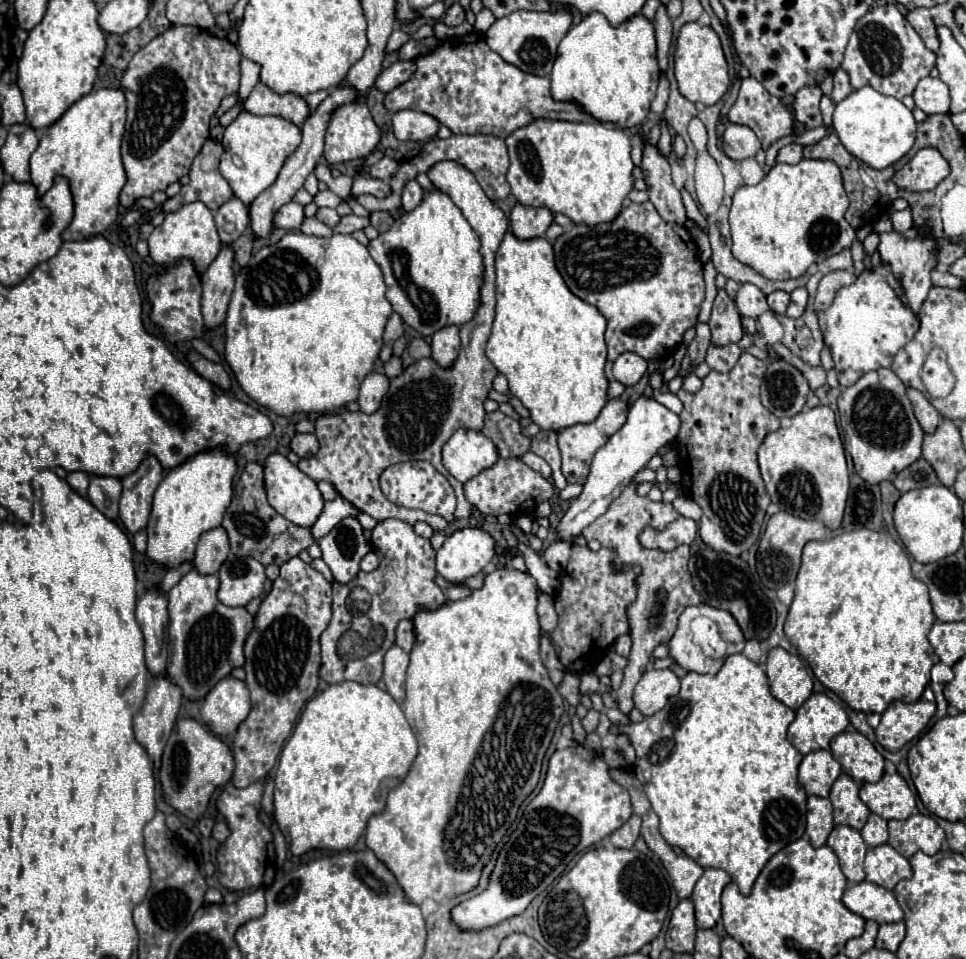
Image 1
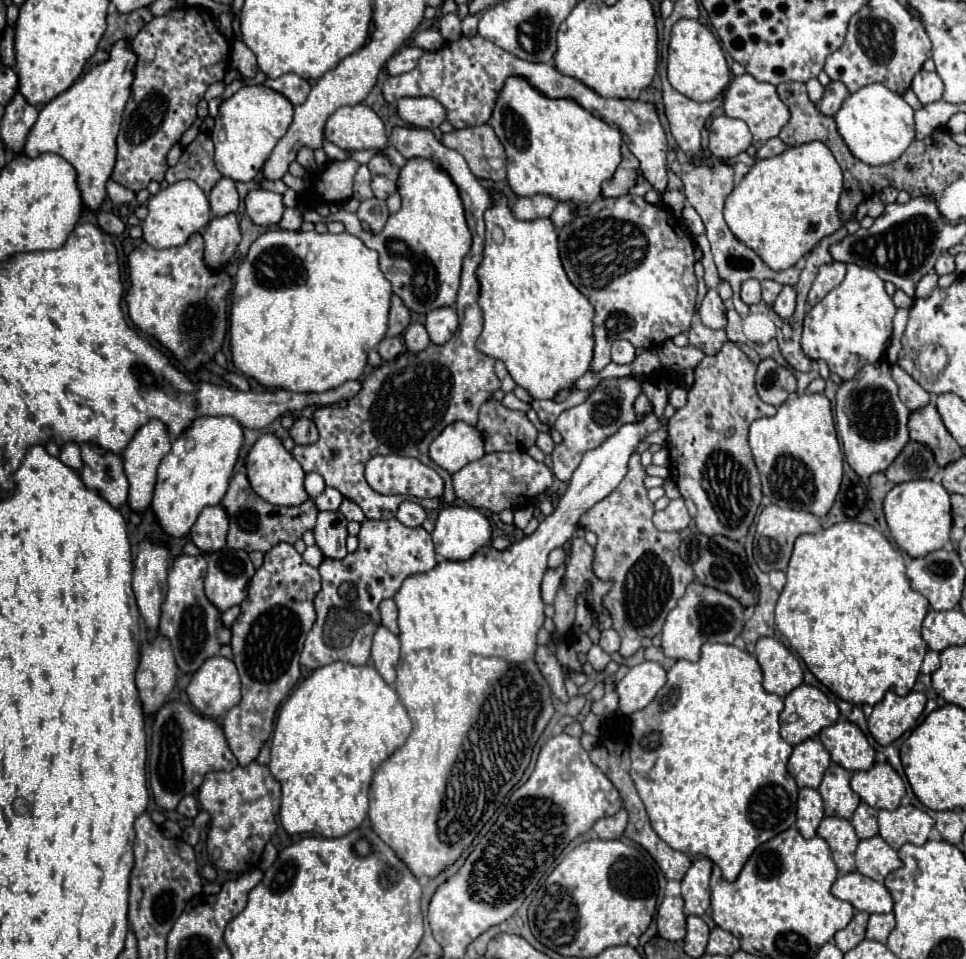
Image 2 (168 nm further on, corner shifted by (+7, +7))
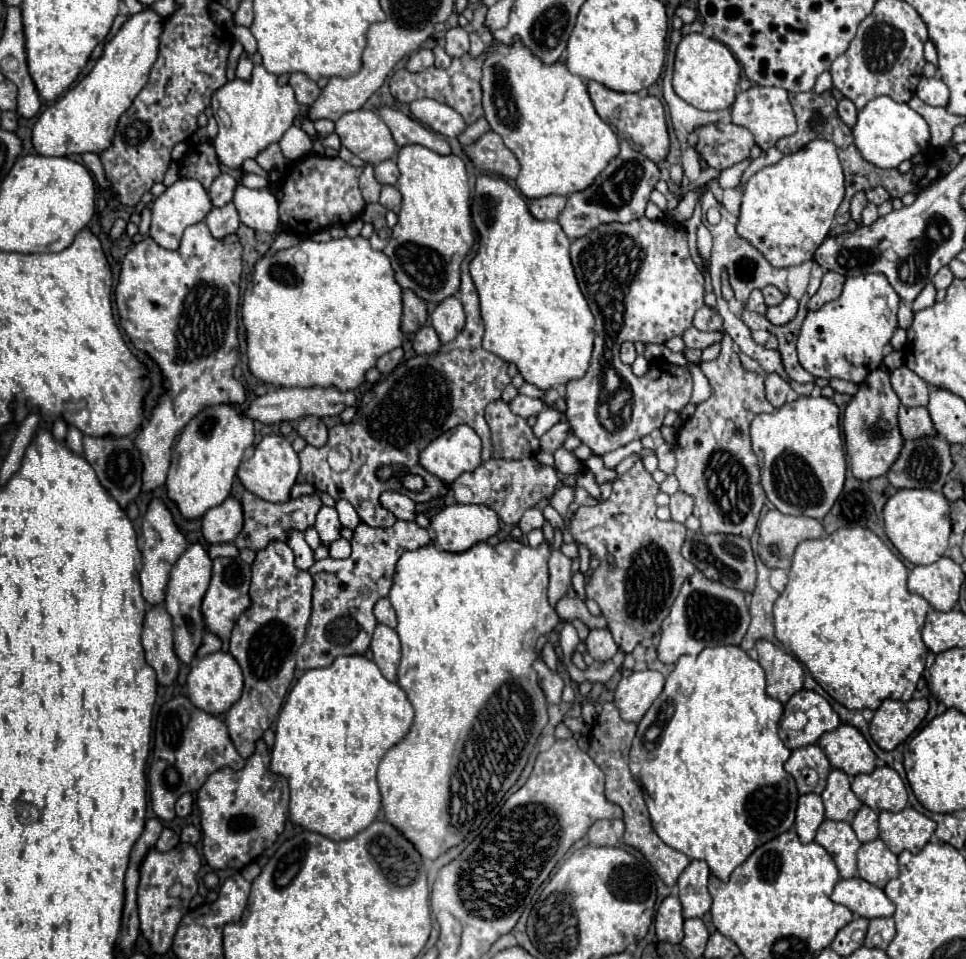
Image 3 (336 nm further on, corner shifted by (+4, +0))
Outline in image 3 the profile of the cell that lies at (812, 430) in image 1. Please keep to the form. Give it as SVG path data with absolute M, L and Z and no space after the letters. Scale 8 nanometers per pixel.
M801 396L795 402L783 404L771 414L757 414L751 422L751 440L761 466L761 486L773 506L779 512L791 516L809 516L817 520L825 518L825 514L831 510L843 490L847 469L837 404L823 396Z

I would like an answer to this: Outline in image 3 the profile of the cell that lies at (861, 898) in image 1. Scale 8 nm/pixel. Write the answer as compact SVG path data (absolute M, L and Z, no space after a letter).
M859 876L849 880L839 880L831 894L831 900L837 904L847 906L853 914L859 914L867 920L893 916L895 904L885 896L885 892Z

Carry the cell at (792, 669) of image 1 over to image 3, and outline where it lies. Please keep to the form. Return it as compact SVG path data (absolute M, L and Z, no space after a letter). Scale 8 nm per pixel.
M759 640L755 648L759 652L759 664L767 674L767 694L785 704L795 692L803 688L805 672L801 662L769 640Z

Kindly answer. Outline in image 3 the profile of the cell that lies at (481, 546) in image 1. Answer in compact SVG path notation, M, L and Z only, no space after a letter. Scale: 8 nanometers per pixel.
M453 504L431 516L433 538L443 550L463 552L499 530L499 516L483 504Z

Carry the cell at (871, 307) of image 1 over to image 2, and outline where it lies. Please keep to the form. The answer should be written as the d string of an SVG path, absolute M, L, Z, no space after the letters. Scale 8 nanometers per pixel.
M848 263L844 281L806 313L802 349L814 361L824 359L830 371L844 381L852 379L864 365L882 359L886 343L892 337L894 315L896 307L884 291L884 281L874 271Z

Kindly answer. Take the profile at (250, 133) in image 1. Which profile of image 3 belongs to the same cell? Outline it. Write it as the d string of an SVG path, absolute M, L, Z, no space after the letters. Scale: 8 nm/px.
M261 64L253 68L249 80L233 78L223 88L213 92L213 116L219 124L219 134L213 140L219 160L229 168L241 168L245 158L255 158L271 142L279 142L285 130L293 124L299 104L289 84L279 84L275 74L269 74Z

